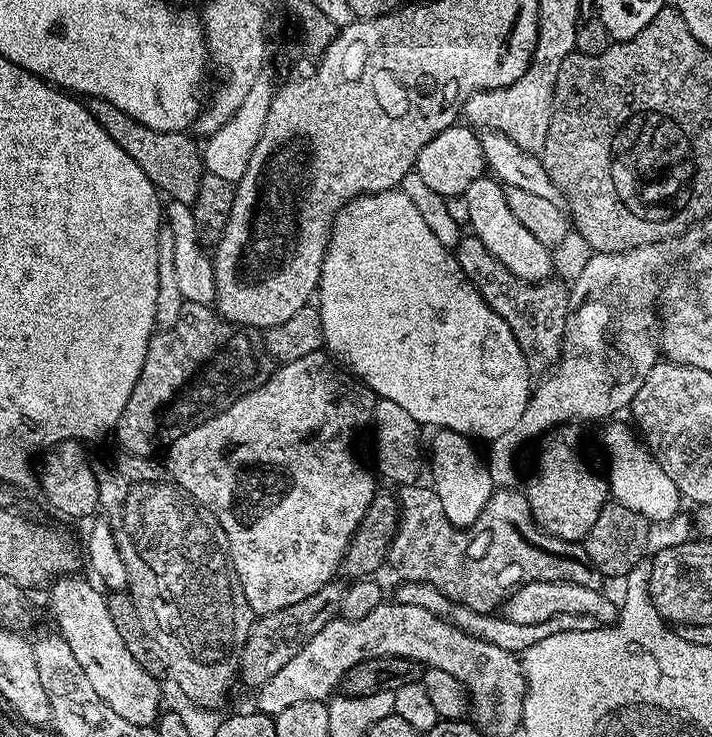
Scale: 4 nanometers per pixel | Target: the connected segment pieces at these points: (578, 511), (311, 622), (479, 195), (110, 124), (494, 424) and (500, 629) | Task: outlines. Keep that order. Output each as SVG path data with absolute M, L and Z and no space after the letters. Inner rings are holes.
M572 426L555 429L553 440L541 450L536 460L526 495L532 516L542 531L557 536L559 540L580 542L587 536L590 526L594 526L598 514L602 514L604 505L609 503L610 493L607 479L601 473L599 476L572 445L576 440L574 429Z
M333 582L322 586L318 594L310 594L310 598L302 598L302 602L294 602L294 606L286 606L286 610L274 610L270 614L259 617L248 632L243 650L238 653L239 679L245 680L252 690L259 690L267 680L274 678L274 674L278 674L278 670L282 670L282 666L286 666L286 662L290 662L290 658L298 654L300 647L310 642L310 638L314 638L318 630L322 630L322 626L337 619L345 591L343 583L340 585L340 582Z
M488 174L470 182L463 194L466 203L470 205L470 222L467 227L471 235L477 236L482 246L486 246L486 250L490 250L490 254L494 254L494 258L498 258L498 262L510 270L510 274L529 282L547 281L551 277L548 275L552 272L553 253L542 246L542 242L538 242L538 238L534 238L534 234L530 234L530 230L518 222L518 218L514 218L506 203L504 189L504 184Z
M89 99L87 105L102 130L106 130L106 134L110 134L110 138L114 138L114 142L118 142L118 146L122 146L122 150L126 150L126 154L130 154L142 170L146 170L146 178L150 178L168 200L192 205L194 198L198 198L198 186L205 171L201 145L196 145L188 132L159 132L144 126L105 100Z
M403 190L372 192L369 196L358 196L340 209L336 221L332 223L332 237L322 262L318 300L319 296L318 307L327 351L337 361L347 365L379 399L398 402L398 406L402 406L402 410L406 410L406 414L410 414L410 418L414 418L417 425L429 424L429 429L432 430L448 428L476 442L497 440L502 438L502 434L506 434L506 430L514 430L514 426L518 426L518 418L522 418L522 410L528 405L530 395L530 369L518 346L518 338L514 338L514 330L510 330L510 326L506 326L506 322L502 322L502 318L498 318L494 310L490 310L476 287L464 279L464 272L458 266L455 255L445 248L442 242L438 242L438 238L434 238L430 226L426 226L422 214L418 214L418 206L410 202Z
M404 582L399 585L394 596L395 603L406 606L418 606L421 610L430 610L430 614L449 620L456 628L460 628L468 636L490 642L494 646L502 646L502 650L522 654L534 642L542 642L542 638L550 638L550 634L562 634L563 632L581 632L582 630L594 630L598 627L594 618L586 618L586 614L558 614L554 618L548 618L546 622L534 622L534 626L526 626L522 622L510 622L507 615L493 614L491 612L475 612L442 594L440 590L434 590L429 584L422 582Z

